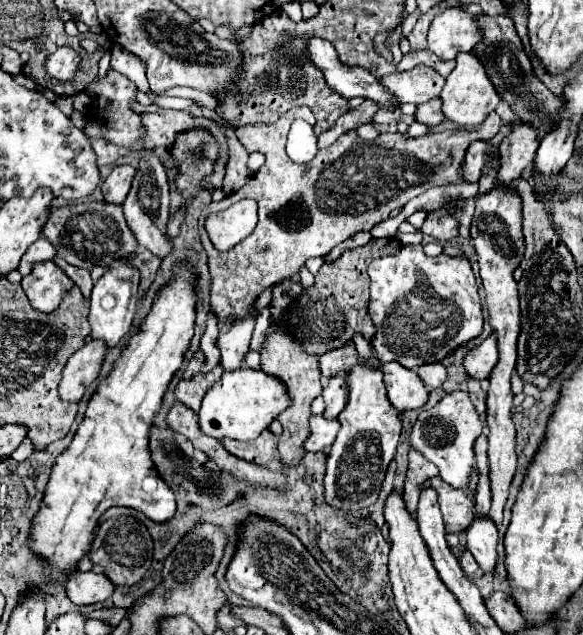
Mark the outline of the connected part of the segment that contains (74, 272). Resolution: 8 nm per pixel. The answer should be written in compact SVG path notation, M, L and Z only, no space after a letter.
M55 257L53 261L71 277L71 281L73 281L75 285L79 285L79 289L81 289L81 293L83 293L83 299L89 301L91 289L93 289L93 281L91 281L89 271L87 271L87 269L79 269L79 267L73 267L73 265L65 263L61 257Z

